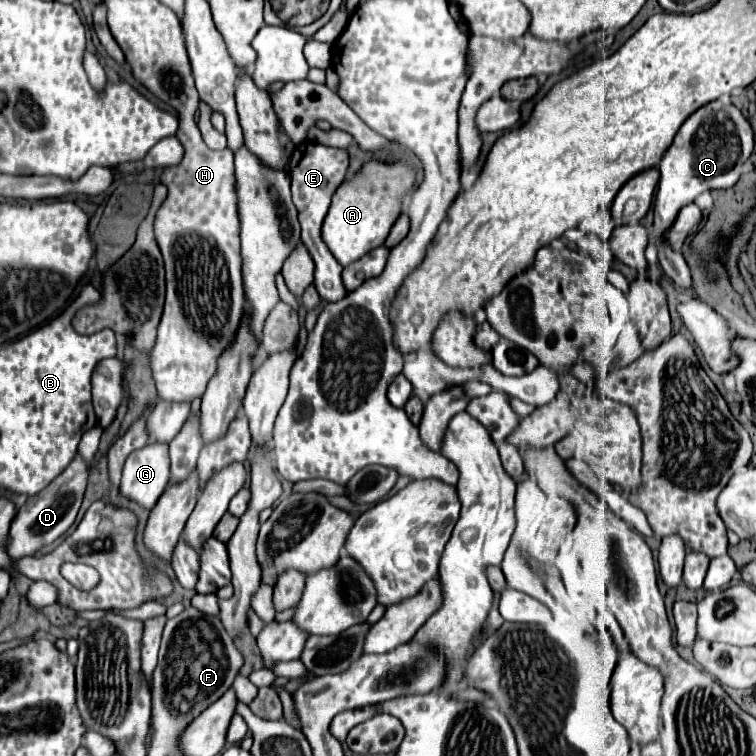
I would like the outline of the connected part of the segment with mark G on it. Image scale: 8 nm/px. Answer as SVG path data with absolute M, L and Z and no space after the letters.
M150 444L134 454L124 464L120 492L142 506L144 510L152 510L162 492L166 490L170 478L170 458L168 446Z

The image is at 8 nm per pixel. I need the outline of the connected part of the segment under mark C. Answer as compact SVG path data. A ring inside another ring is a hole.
M714 100L706 106L702 106L698 112L694 112L678 130L674 136L674 142L670 150L666 150L658 170L660 170L660 182L656 190L654 200L654 238L652 246L658 252L658 260L662 264L664 274L676 284L676 288L691 289L692 278L688 264L680 250L674 250L662 234L670 230L674 224L674 218L678 216L678 210L690 202L694 202L696 196L700 196L704 190L714 188L730 188L740 178L740 168L748 160L754 148L754 132L750 122L742 116L742 112L734 104L724 104L720 100Z

